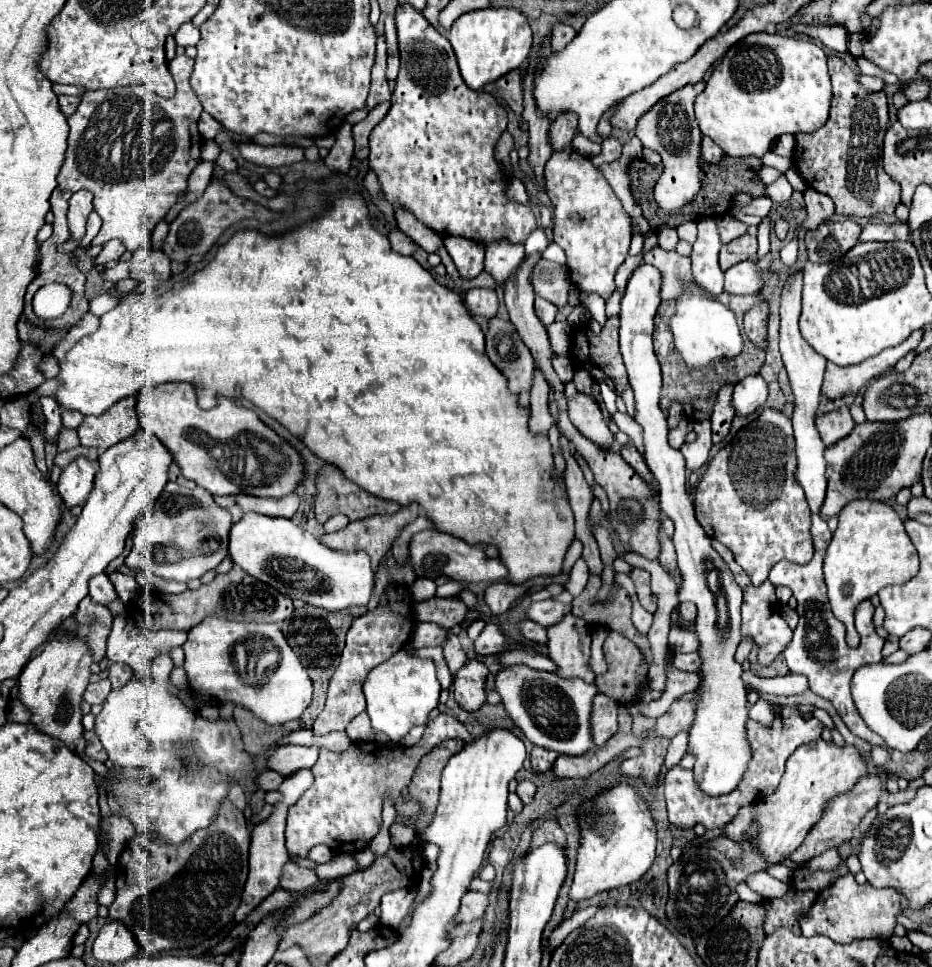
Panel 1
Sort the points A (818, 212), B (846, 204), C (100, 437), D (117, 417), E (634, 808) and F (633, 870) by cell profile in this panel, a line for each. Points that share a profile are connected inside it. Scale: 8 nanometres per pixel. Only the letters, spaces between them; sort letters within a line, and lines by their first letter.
A
B
C D
E F

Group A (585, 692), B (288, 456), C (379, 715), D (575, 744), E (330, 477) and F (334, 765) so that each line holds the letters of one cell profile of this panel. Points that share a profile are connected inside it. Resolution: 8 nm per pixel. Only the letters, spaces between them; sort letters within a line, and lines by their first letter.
A D
B
C
E
F

